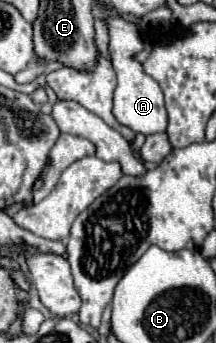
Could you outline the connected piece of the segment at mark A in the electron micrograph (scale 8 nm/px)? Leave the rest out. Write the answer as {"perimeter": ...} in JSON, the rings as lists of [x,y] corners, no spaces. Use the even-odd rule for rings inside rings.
{"perimeter":[[[106,19],[108,21],[108,29],[110,29],[110,55],[112,55],[112,65],[114,71],[118,75],[118,87],[114,91],[114,117],[118,119],[120,125],[130,127],[136,133],[142,135],[154,135],[154,133],[164,133],[168,127],[168,113],[164,107],[164,93],[160,89],[160,85],[142,71],[142,65],[138,61],[132,59],[134,53],[142,51],[144,47],[148,47],[148,37],[144,35],[144,31],[134,25],[134,23],[126,23],[122,19]]]}

